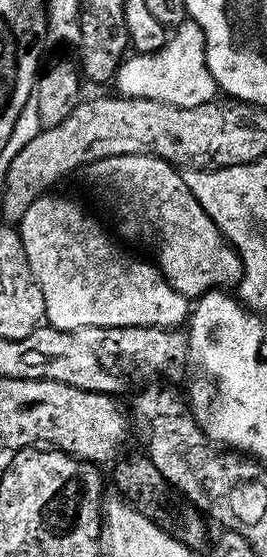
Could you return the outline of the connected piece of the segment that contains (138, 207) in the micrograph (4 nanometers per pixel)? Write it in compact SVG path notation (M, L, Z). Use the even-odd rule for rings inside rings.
M130 155L102 159L91 166L91 173L97 187L112 196L108 209L120 220L121 231L156 256L156 268L174 291L189 299L199 299L207 293L239 286L243 279L242 259L198 203L177 166L161 157Z

